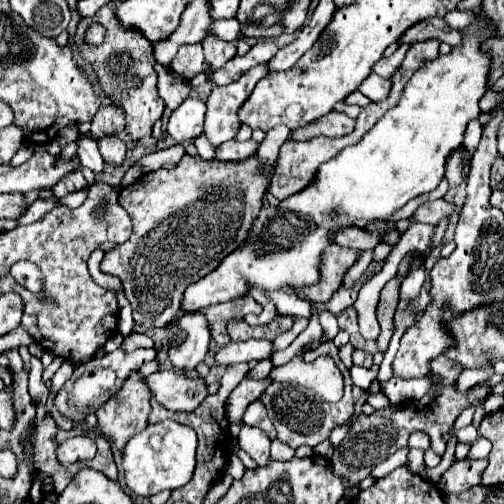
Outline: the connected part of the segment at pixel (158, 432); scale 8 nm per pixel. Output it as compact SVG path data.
M177 421L147 425L147 429L127 441L123 451L123 469L129 489L141 497L151 497L163 489L173 491L183 487L193 477L195 447L197 435L187 425L181 425Z

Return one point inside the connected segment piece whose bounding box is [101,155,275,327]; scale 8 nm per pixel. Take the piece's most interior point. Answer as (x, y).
(186, 220)

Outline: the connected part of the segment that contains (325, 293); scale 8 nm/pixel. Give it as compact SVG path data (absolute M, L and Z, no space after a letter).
M333 247L325 251L325 261L321 263L321 281L309 289L309 299L327 303L331 295L343 283L343 273L355 263L357 251L347 247Z

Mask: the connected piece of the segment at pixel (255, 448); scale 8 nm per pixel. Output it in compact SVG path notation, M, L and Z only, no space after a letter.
M241 425L241 431L239 431L239 437L237 437L237 443L243 451L247 451L255 463L259 467L265 467L267 461L269 461L269 437L265 435L265 431L257 429L257 427L251 427L251 425Z

